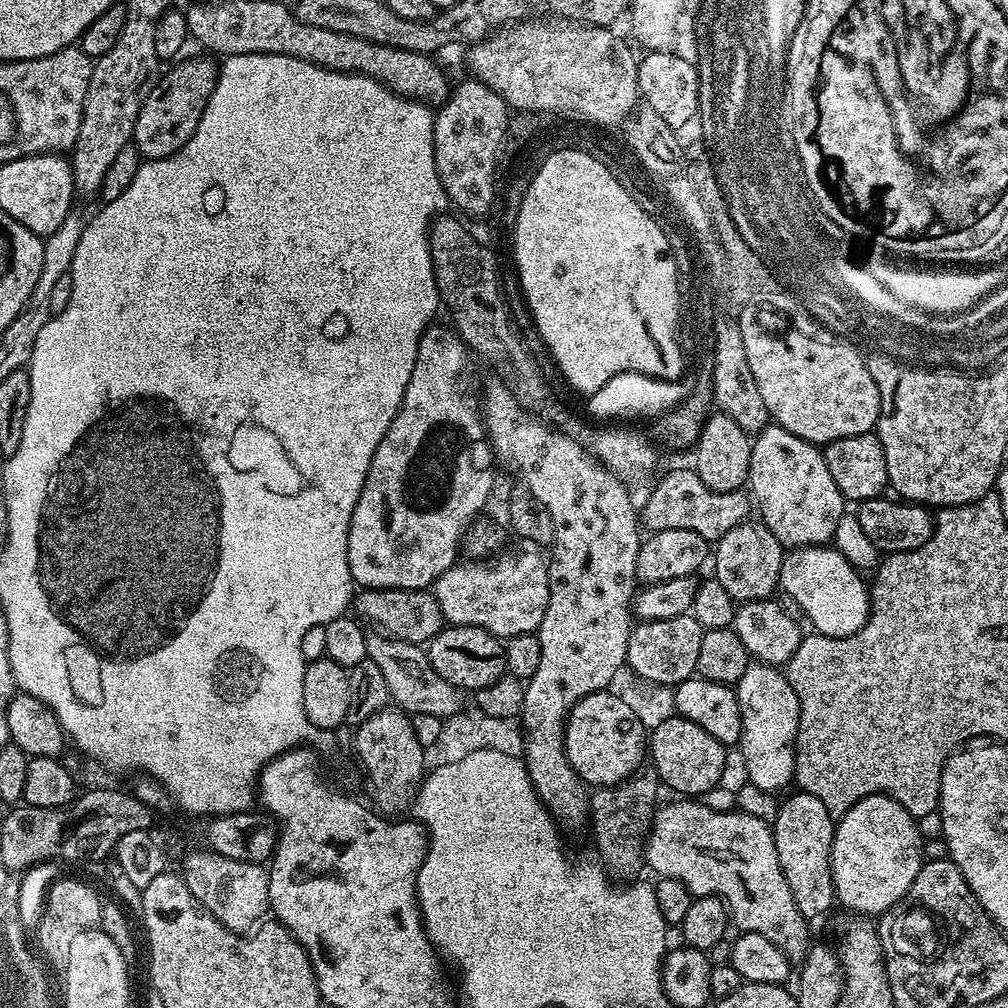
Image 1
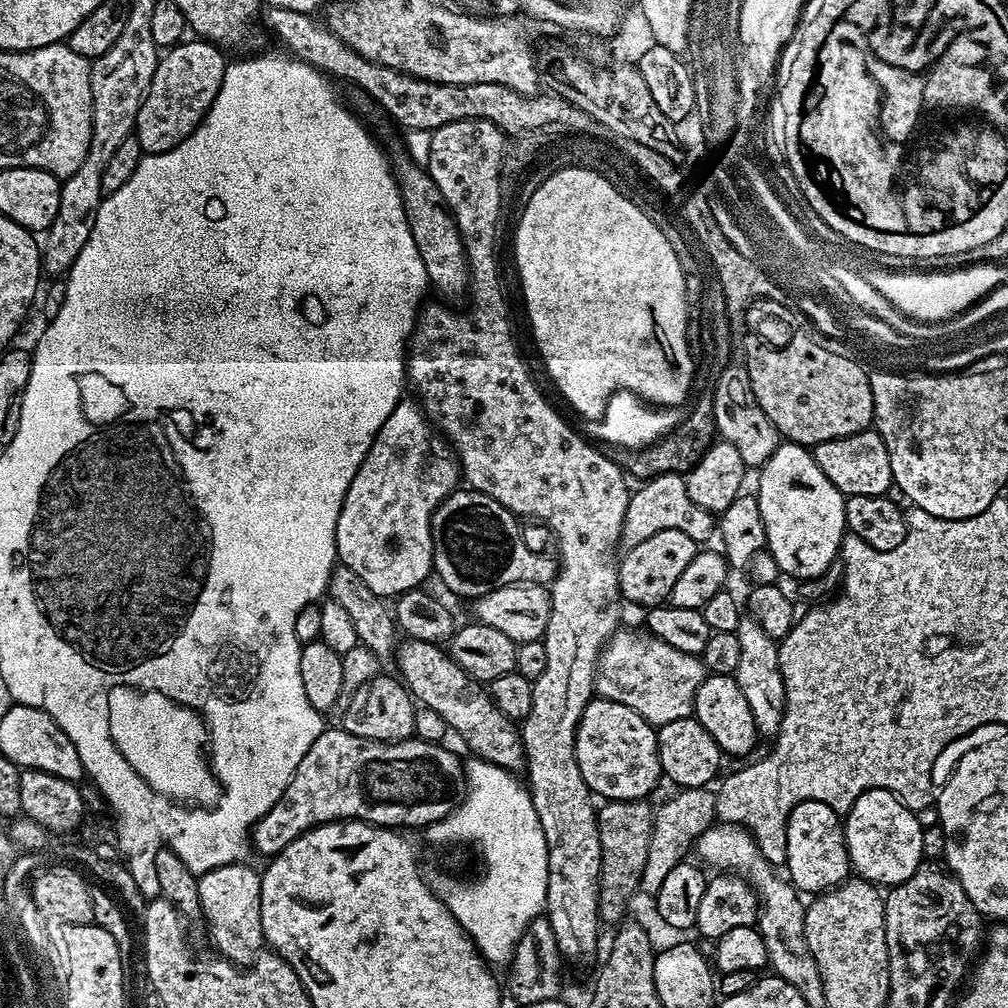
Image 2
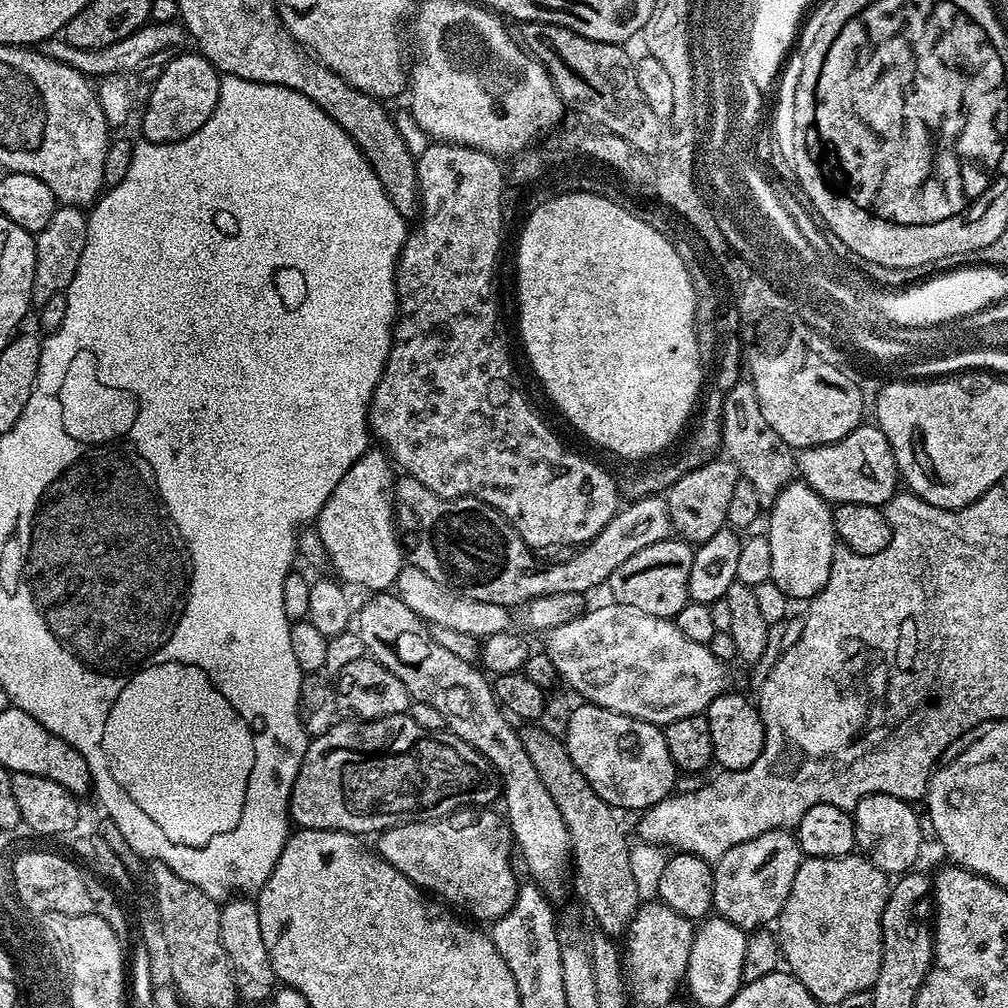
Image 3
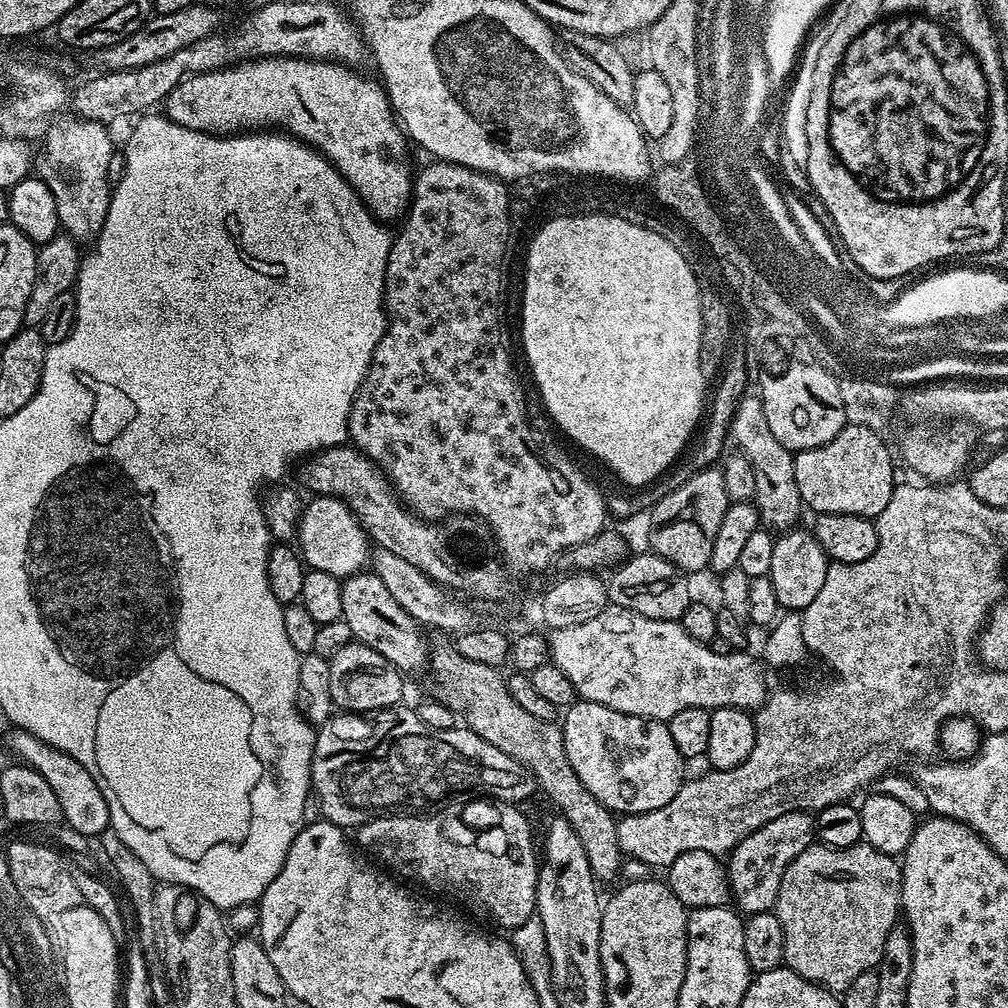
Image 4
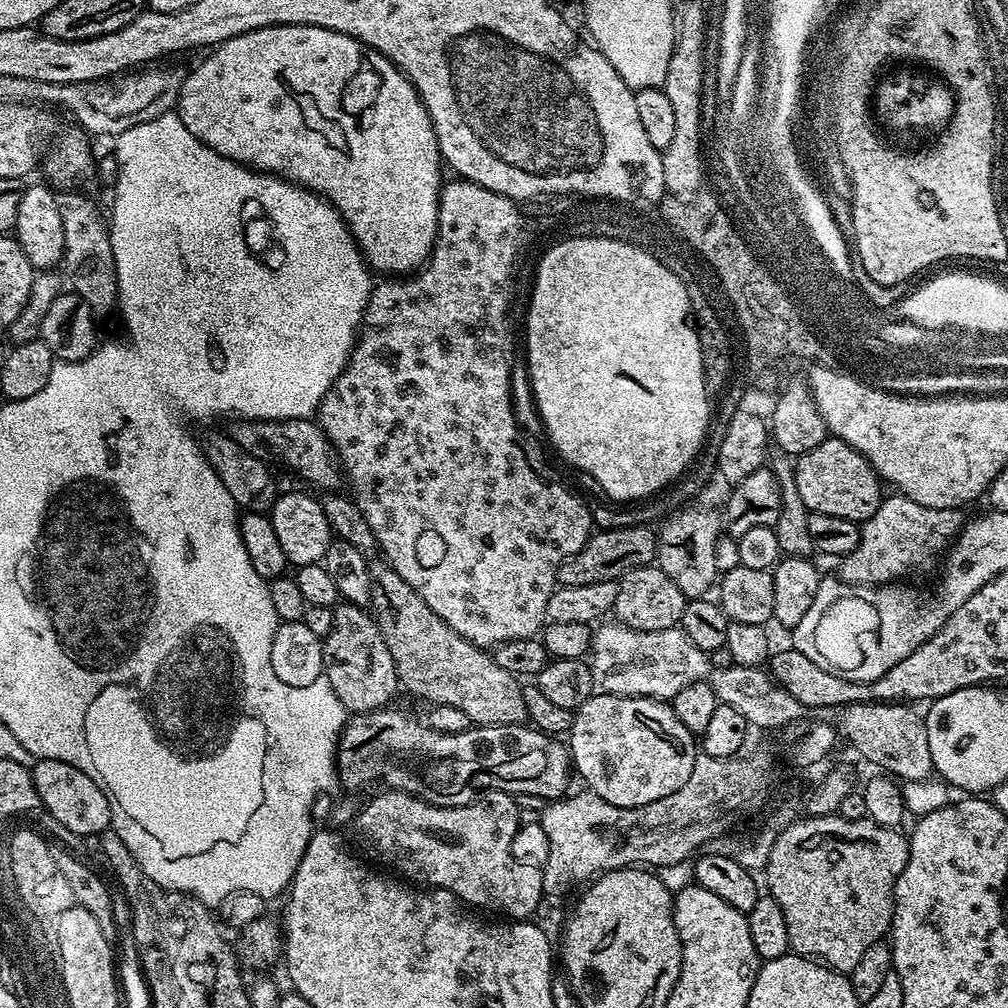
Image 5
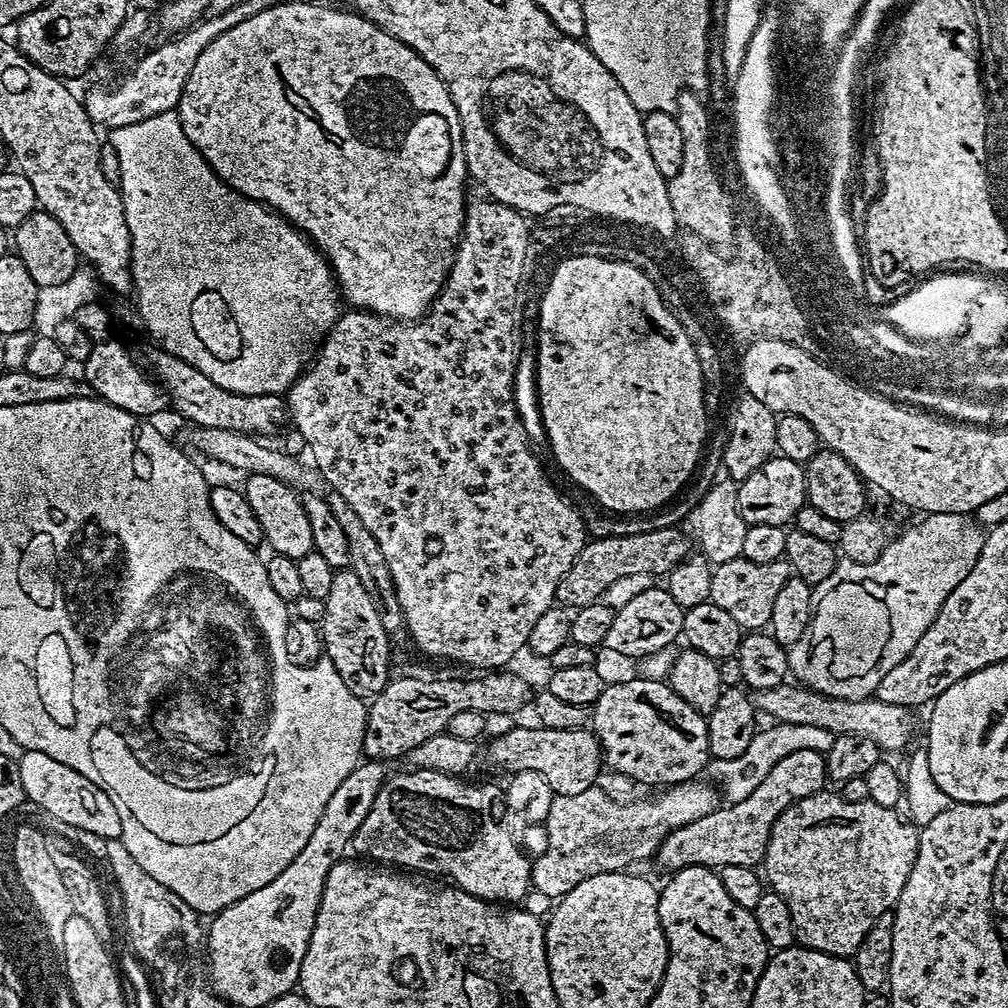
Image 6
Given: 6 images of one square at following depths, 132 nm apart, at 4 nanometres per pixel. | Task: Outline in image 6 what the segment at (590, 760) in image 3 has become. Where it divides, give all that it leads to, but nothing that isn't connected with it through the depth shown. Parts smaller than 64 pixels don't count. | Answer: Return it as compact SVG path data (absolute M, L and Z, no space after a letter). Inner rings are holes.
M635 678L636 680L620 680L617 684L609 683L603 690L596 703L590 708L590 728L596 733L596 737L600 739L600 750L602 760L605 765L608 764L616 772L621 772L624 776L629 776L632 780L637 780L640 784L664 784L660 786L671 786L673 784L686 784L697 779L696 776L705 771L710 761L710 753L708 750L708 721L705 713L694 710L694 706L690 706L686 702L682 702L682 698L678 698L678 694L674 694L674 690L664 680L646 680L643 678Z

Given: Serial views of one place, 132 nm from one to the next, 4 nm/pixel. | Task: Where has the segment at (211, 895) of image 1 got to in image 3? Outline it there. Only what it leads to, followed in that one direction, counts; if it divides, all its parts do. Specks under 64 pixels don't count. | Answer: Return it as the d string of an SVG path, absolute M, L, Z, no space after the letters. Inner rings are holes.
M232 898L220 909L220 933L222 946L228 955L232 967L234 986L241 1001L249 1000L252 1004L263 1005L272 999L278 981L266 942L262 942L262 926L258 922L256 900L252 898Z

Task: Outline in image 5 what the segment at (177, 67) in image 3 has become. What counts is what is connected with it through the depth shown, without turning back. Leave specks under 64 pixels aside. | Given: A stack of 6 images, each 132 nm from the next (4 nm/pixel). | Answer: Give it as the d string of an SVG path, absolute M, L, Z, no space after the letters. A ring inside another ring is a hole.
M275 24L269 28L238 34L226 42L215 45L205 56L208 57L192 73L189 71L185 75L180 96L174 107L180 121L186 126L186 130L190 130L190 134L194 134L194 138L198 138L200 143L205 144L210 150L243 164L246 168L252 168L255 172L267 172L269 176L291 180L293 184L320 193L329 204L336 207L338 214L348 223L348 229L373 273L412 274L427 261L432 254L438 230L442 157L436 141L436 131L426 106L420 101L416 87L394 62L390 62L390 58L352 36L313 24Z

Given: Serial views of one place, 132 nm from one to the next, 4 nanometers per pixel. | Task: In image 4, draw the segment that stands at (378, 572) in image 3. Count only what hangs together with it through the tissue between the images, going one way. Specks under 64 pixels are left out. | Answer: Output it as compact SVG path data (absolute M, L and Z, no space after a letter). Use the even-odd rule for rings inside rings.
M317 495L311 499L303 505L298 531L298 551L305 565L311 570L322 570L341 578L353 576L369 563L368 535L343 500L337 500L334 496Z

